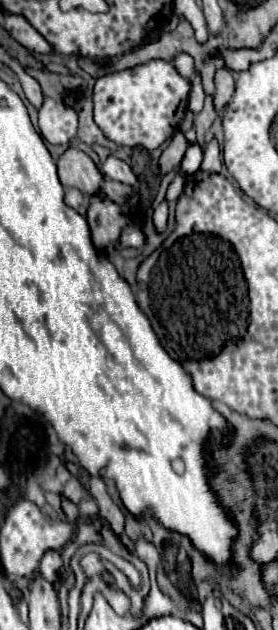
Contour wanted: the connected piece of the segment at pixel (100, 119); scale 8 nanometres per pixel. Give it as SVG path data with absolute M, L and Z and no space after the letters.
M153 59L145 65L137 65L125 71L105 73L97 79L93 91L95 123L103 133L125 147L141 145L147 151L161 147L179 129L179 123L187 111L187 97L191 81L185 79L169 61Z

